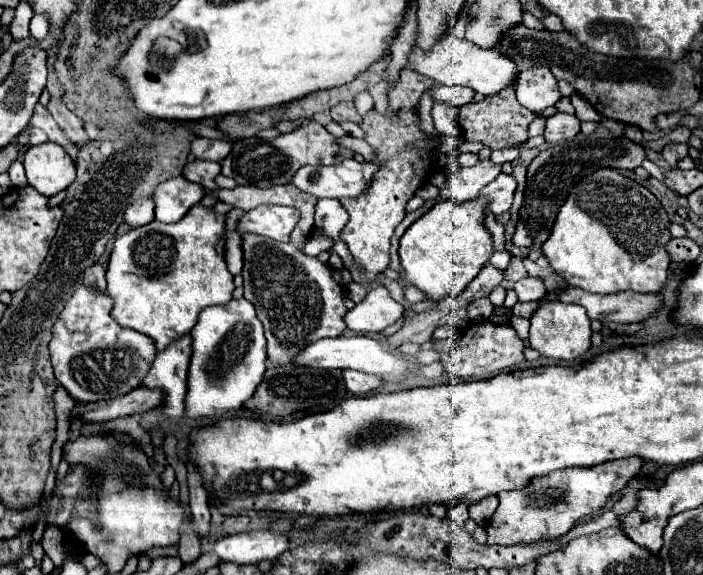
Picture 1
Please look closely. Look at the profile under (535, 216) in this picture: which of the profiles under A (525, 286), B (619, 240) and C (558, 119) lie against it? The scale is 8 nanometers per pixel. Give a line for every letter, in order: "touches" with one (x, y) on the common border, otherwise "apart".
A: apart
B: touches (568, 197)
C: touches (562, 141)

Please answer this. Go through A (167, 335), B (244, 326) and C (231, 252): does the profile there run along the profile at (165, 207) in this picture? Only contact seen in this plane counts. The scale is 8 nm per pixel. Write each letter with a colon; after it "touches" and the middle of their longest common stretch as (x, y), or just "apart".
A: touches (177, 220)
B: apart
C: apart

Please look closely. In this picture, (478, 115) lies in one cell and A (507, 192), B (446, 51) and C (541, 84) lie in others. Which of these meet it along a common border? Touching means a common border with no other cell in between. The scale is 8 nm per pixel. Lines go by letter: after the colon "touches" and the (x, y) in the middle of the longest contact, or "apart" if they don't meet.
A: apart
B: touches (500, 90)
C: touches (521, 104)

